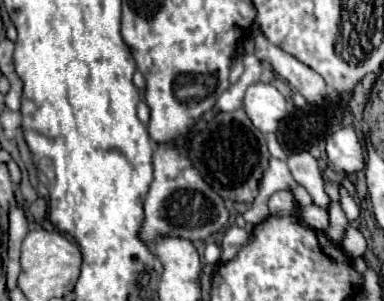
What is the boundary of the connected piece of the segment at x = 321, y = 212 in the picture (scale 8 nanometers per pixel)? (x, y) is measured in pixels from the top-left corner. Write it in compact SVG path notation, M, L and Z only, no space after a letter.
M308 206L302 210L302 220L312 226L314 230L326 230L328 228L328 212L318 206Z

